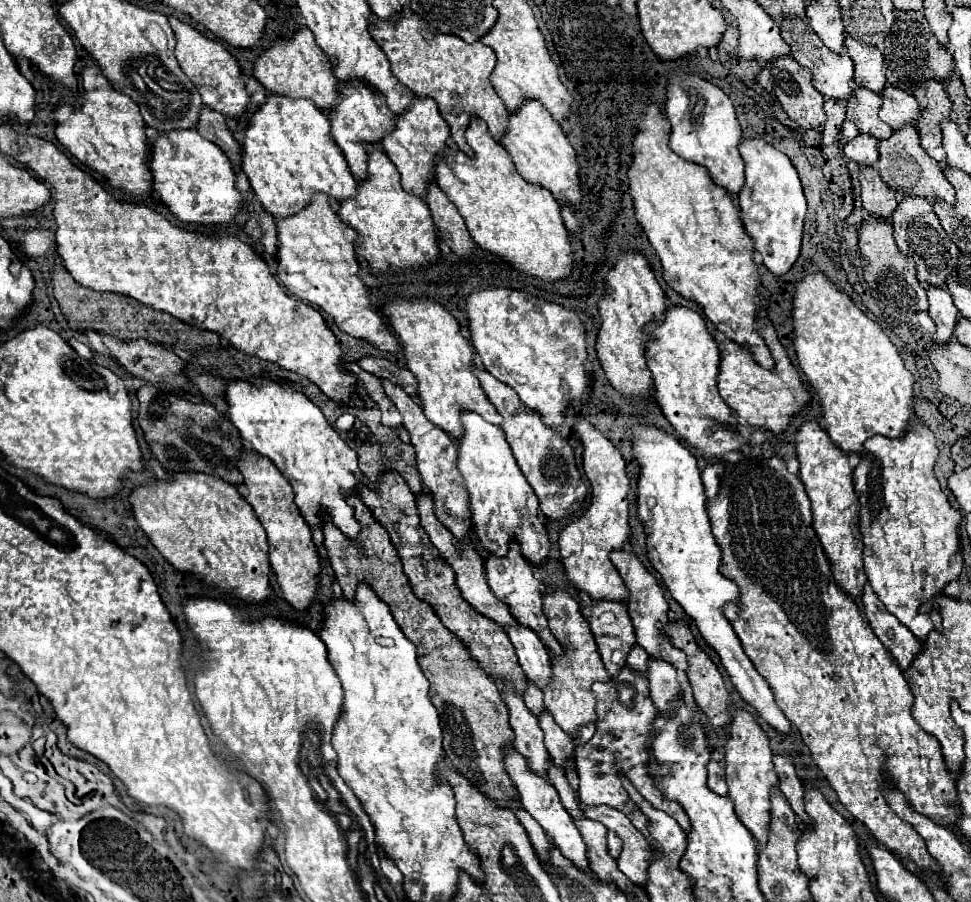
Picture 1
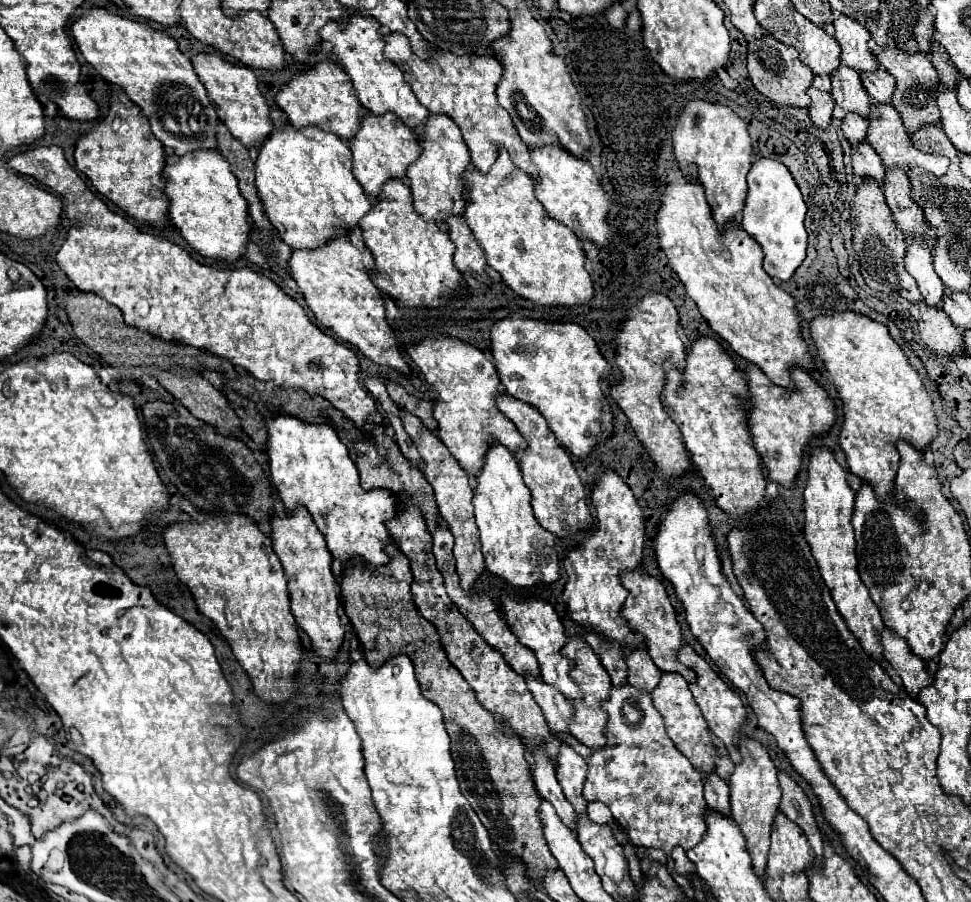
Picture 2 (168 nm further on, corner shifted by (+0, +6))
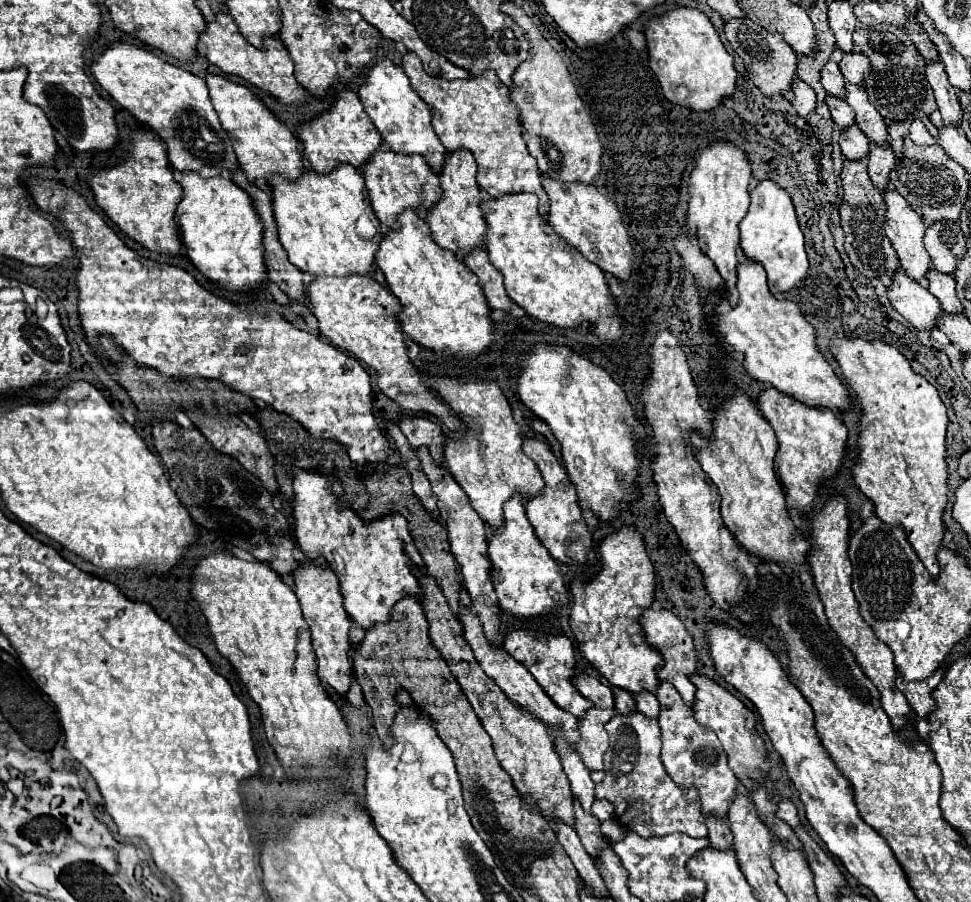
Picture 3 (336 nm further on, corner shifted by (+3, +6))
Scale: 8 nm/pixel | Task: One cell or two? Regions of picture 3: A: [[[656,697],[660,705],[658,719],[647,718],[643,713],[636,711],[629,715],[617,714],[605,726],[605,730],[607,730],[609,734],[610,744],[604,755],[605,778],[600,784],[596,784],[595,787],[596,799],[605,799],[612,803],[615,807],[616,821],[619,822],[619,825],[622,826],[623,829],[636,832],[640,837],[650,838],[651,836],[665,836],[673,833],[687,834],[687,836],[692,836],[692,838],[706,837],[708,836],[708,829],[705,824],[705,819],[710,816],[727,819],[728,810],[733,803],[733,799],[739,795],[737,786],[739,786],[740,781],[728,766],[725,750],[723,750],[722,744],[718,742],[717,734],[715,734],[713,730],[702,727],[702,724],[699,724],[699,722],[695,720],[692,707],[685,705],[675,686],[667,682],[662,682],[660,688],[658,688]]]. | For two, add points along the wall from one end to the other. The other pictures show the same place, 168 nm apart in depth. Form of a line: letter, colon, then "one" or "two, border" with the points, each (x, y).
A: two, border (658, 719), (662, 765), (685, 794), (692, 787), (695, 790), (700, 812), (705, 818)

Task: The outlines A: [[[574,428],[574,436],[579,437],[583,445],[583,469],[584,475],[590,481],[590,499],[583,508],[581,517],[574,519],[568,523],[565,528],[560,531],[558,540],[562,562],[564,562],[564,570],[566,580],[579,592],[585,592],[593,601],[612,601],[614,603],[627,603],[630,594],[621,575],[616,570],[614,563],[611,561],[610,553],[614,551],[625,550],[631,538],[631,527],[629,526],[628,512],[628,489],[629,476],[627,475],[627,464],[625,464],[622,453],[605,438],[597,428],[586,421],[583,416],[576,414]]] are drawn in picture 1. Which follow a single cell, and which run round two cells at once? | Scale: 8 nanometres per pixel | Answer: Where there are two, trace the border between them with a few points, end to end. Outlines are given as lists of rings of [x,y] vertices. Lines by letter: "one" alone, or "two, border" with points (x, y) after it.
A: one

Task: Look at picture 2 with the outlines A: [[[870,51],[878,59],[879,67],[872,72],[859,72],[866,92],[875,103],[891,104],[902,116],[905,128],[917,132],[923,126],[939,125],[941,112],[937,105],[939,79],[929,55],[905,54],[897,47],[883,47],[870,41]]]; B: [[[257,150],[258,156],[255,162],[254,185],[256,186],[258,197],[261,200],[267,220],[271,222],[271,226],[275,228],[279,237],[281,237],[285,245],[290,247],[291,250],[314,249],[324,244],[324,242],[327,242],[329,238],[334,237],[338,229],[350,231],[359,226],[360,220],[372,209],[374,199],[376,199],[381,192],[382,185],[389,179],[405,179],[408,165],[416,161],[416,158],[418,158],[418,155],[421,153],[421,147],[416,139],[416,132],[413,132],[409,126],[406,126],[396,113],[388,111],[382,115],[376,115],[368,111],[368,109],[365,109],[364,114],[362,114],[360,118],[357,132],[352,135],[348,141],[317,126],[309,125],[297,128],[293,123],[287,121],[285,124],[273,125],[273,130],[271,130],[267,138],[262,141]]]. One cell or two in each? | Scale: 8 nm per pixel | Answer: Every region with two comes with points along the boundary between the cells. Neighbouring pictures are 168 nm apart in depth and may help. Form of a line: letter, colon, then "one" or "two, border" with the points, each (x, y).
A: two, border (879, 65), (895, 81), (891, 103)
B: two, border (347, 141), (347, 146), (351, 152), (351, 173), (361, 188), (373, 200)

